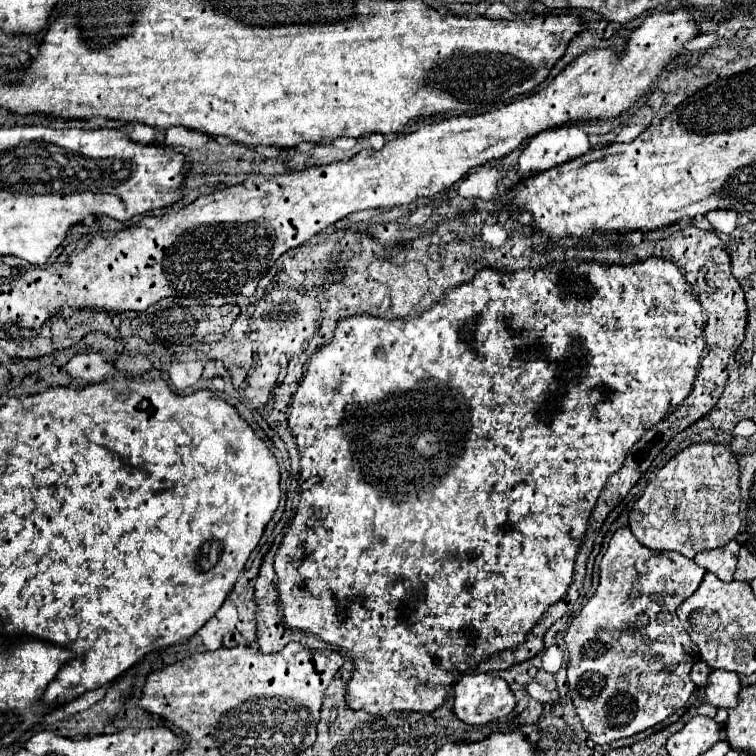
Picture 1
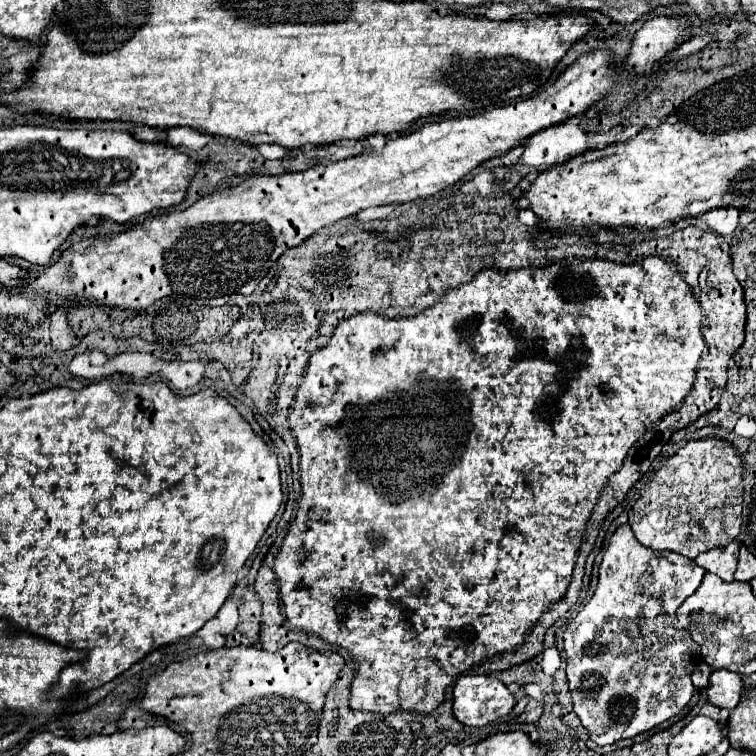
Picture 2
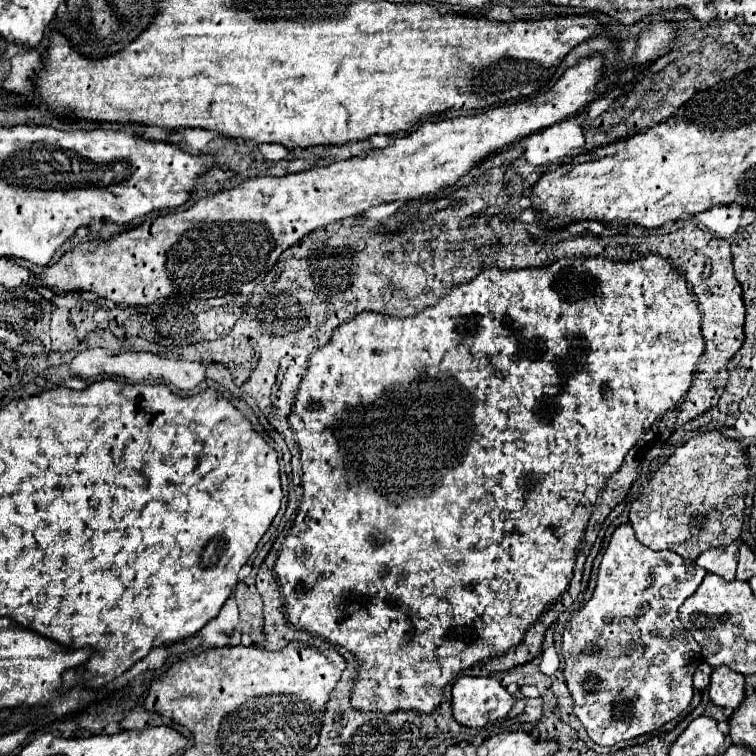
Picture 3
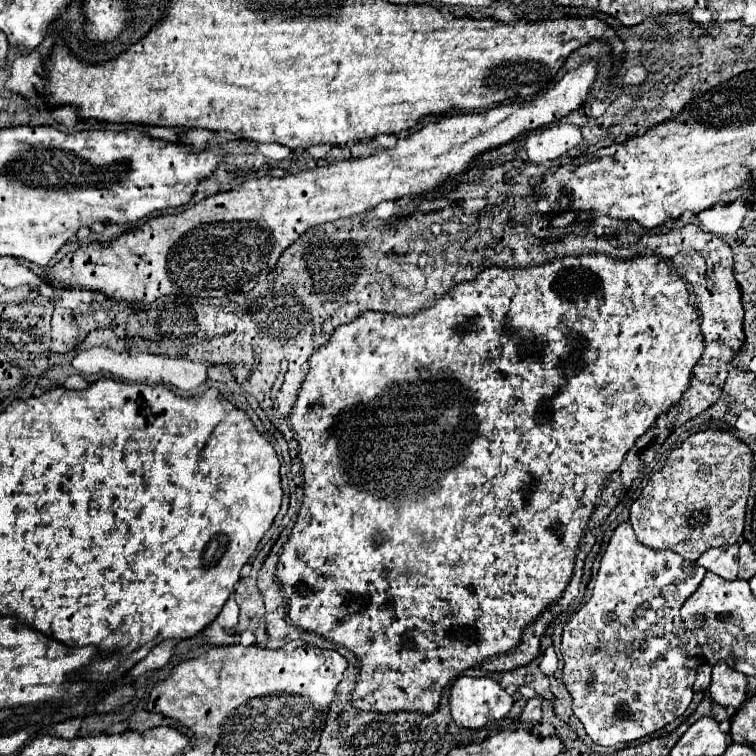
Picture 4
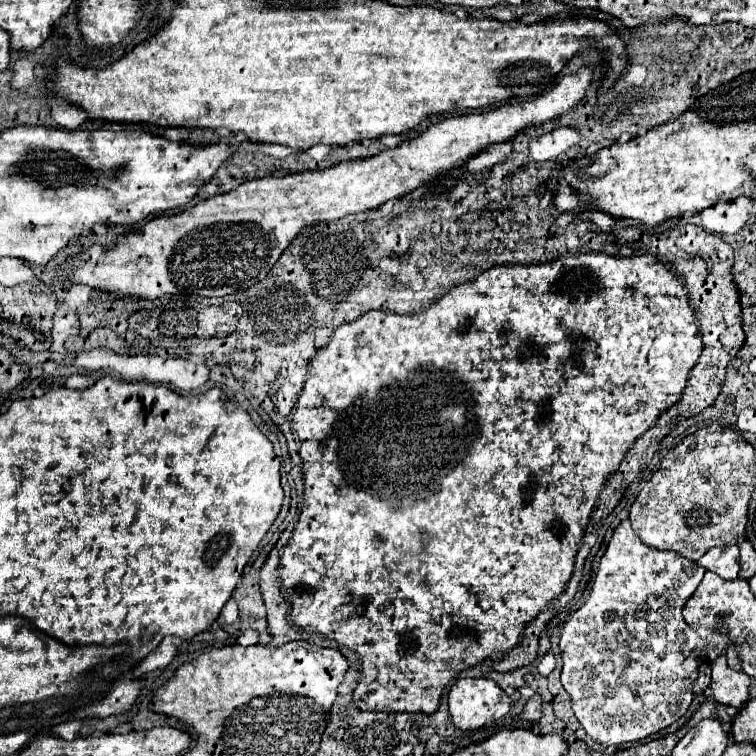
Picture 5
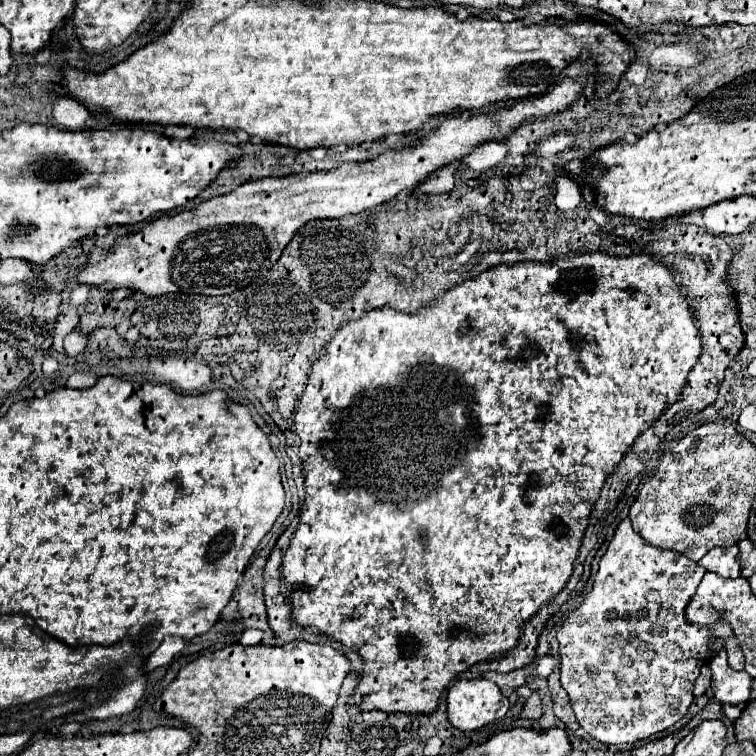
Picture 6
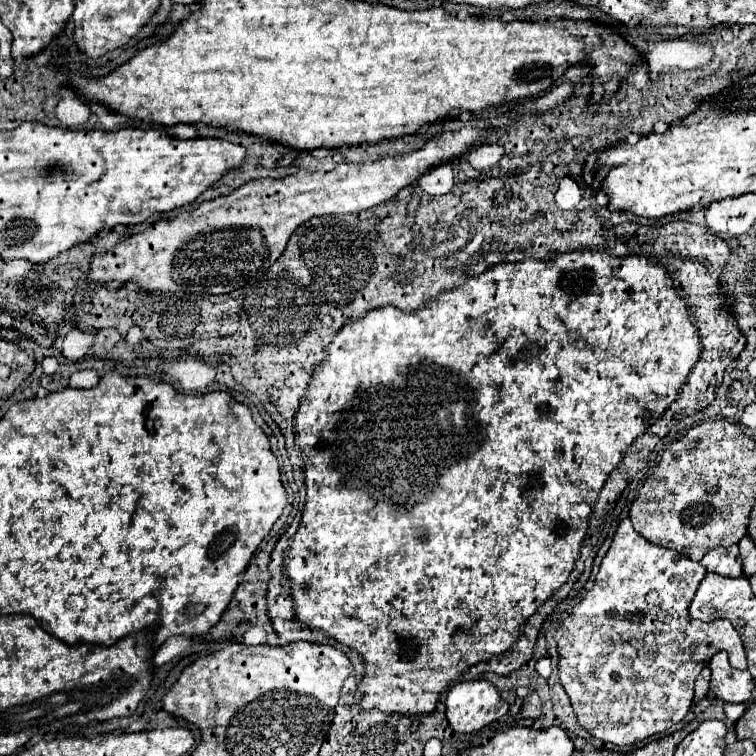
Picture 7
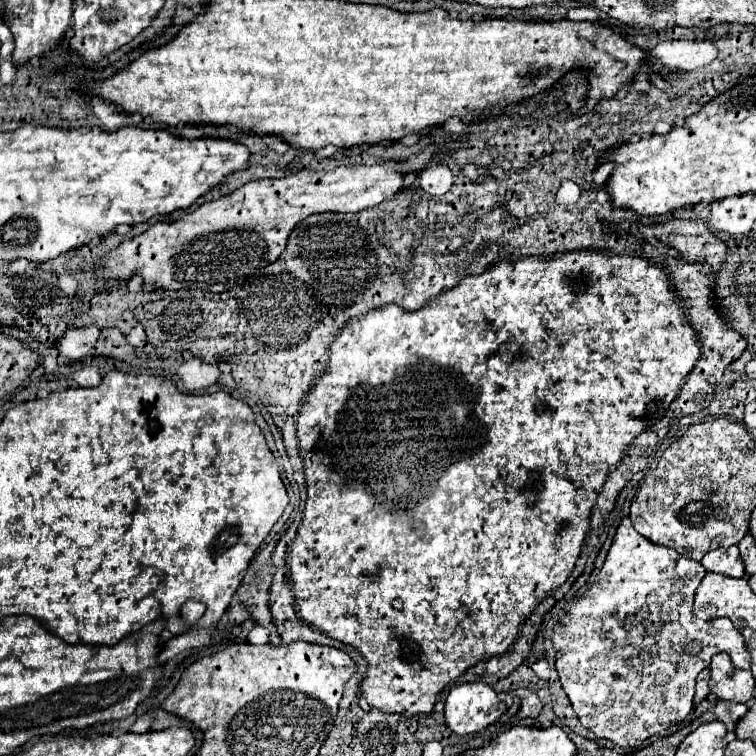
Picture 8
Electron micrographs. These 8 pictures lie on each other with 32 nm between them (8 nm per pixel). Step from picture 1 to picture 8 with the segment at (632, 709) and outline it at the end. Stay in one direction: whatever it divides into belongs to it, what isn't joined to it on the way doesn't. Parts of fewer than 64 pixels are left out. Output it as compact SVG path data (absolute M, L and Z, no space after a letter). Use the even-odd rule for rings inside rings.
M624 518L620 522L620 526L616 530L616 536L614 536L614 542L612 542L612 546L608 550L606 562L604 562L600 574L596 576L594 584L590 586L590 590L576 604L572 604L572 608L568 610L564 622L560 622L558 626L554 626L554 630L552 630L552 644L554 644L554 650L556 650L556 670L558 670L558 676L560 676L560 684L562 684L564 692L568 694L570 704L572 704L576 716L580 718L582 726L588 728L590 732L594 732L598 738L612 740L614 744L618 744L622 748L642 748L644 740L648 740L650 736L658 736L664 730L668 730L670 726L680 724L690 714L690 710L692 710L696 676L704 668L710 666L712 656L718 654L718 652L728 652L736 668L744 668L744 670L750 668L750 652L748 652L748 648L744 644L744 638L740 636L740 632L732 626L732 622L728 618L700 620L692 612L694 594L696 594L696 588L702 582L704 574L706 574L706 570L704 570L704 566L700 562L694 562L690 558L684 558L676 550L670 550L666 546L658 546L658 544L650 542L648 538L644 538L642 534L638 534L634 530L634 526L630 524L630 518Z

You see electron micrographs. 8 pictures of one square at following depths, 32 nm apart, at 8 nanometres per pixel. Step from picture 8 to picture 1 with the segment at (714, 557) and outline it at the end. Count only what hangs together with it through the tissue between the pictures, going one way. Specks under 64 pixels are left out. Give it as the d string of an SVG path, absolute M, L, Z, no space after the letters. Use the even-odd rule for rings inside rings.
M732 540L730 544L716 548L716 550L708 550L708 552L700 552L694 562L702 568L706 568L708 572L716 574L722 582L732 582L734 570L736 570L736 560L738 560L738 542Z

